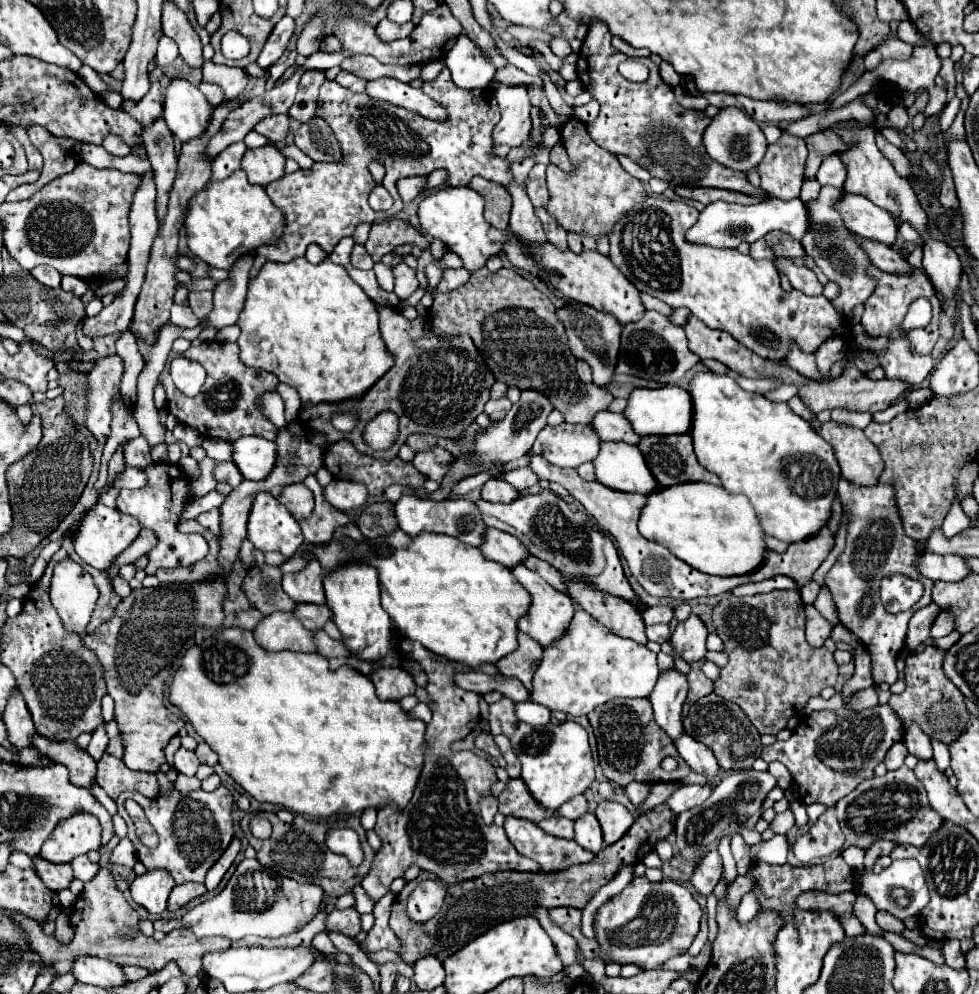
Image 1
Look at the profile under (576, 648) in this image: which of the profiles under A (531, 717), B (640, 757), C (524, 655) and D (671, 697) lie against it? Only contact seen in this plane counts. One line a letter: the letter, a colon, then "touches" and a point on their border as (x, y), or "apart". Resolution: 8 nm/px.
A: touches (544, 706)
B: touches (615, 698)
C: touches (534, 671)
D: touches (654, 686)

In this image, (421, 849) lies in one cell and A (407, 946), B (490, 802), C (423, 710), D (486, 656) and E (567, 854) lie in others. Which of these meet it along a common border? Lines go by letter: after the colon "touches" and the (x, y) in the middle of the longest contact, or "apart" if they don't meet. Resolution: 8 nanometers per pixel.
A: touches (456, 883)
B: touches (480, 813)
C: touches (432, 713)
D: touches (423, 646)
E: touches (519, 852)

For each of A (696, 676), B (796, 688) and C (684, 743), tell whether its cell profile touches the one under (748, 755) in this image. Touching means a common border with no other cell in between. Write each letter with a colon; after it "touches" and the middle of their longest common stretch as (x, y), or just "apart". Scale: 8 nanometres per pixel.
A: touches (701, 698)
B: touches (741, 709)
C: touches (705, 745)

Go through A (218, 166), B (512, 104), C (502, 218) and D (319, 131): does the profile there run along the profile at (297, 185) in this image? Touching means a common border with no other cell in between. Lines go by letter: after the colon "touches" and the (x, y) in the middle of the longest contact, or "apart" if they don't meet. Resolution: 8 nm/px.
A: apart
B: touches (500, 115)
C: touches (486, 180)
D: touches (336, 138)

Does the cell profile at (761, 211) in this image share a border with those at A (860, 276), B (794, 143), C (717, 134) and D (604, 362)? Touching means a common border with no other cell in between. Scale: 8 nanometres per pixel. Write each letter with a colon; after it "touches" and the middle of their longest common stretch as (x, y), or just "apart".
A: touches (809, 220)
B: touches (784, 200)
C: apart
D: apart

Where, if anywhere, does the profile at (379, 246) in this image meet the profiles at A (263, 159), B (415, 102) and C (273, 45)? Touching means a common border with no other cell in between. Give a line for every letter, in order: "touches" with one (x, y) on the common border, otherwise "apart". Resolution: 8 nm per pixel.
A: apart
B: apart
C: apart

